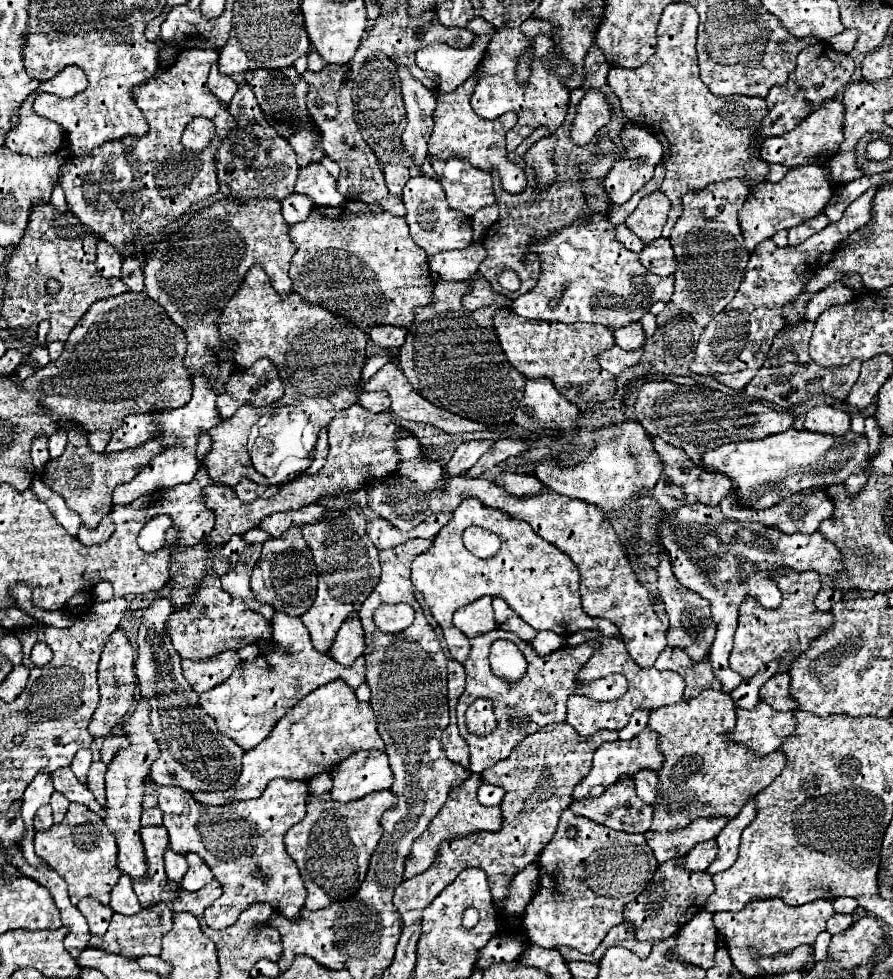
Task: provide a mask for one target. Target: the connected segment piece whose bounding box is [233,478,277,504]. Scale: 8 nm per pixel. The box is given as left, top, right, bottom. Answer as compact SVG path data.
M243 478L233 490L235 490L235 494L239 496L239 500L247 504L247 502L253 502L255 498L271 498L271 496L275 494L277 486L273 486L273 484L261 486L261 484L255 484L255 482L249 480L249 478Z

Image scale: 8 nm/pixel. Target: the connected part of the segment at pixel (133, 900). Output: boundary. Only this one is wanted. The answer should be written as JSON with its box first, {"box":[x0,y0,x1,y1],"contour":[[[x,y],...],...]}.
{"box":[109,874,141,914],"contour":[[[121,874],[119,882],[115,884],[115,888],[111,890],[111,902],[109,906],[113,908],[113,912],[119,912],[119,914],[135,914],[141,910],[141,904],[131,888],[131,878],[127,874]]]}

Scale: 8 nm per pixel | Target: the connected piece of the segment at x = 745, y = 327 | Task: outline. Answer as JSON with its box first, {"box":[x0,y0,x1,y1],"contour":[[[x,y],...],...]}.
{"box":[691,186,877,390],"contour":[[[871,186],[867,192],[863,192],[855,202],[847,206],[841,220],[831,222],[821,232],[813,234],[809,240],[805,240],[799,246],[785,246],[779,248],[771,240],[761,242],[749,258],[749,264],[745,268],[743,282],[731,300],[731,304],[715,314],[711,324],[701,334],[701,340],[695,350],[695,360],[691,364],[691,372],[695,374],[711,374],[719,382],[743,390],[747,380],[755,376],[757,368],[761,368],[765,354],[771,348],[771,342],[775,334],[785,326],[783,308],[791,304],[807,286],[811,276],[815,276],[815,268],[819,266],[819,256],[823,252],[833,252],[835,244],[839,244],[843,238],[847,238],[851,232],[863,228],[871,216],[873,216],[873,198],[875,198],[877,186]]]}

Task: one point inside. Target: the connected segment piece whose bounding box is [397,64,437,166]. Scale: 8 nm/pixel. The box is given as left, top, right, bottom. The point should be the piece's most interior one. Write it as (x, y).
(420, 102)

